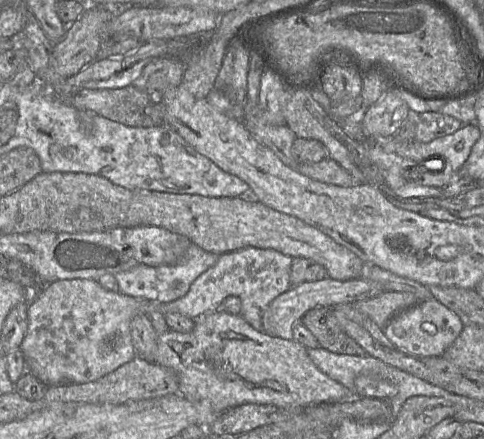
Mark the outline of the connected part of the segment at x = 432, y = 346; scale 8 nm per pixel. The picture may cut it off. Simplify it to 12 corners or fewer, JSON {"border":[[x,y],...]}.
{"border":[[434,297],[397,313],[383,328],[417,358],[440,356],[462,330]]}

